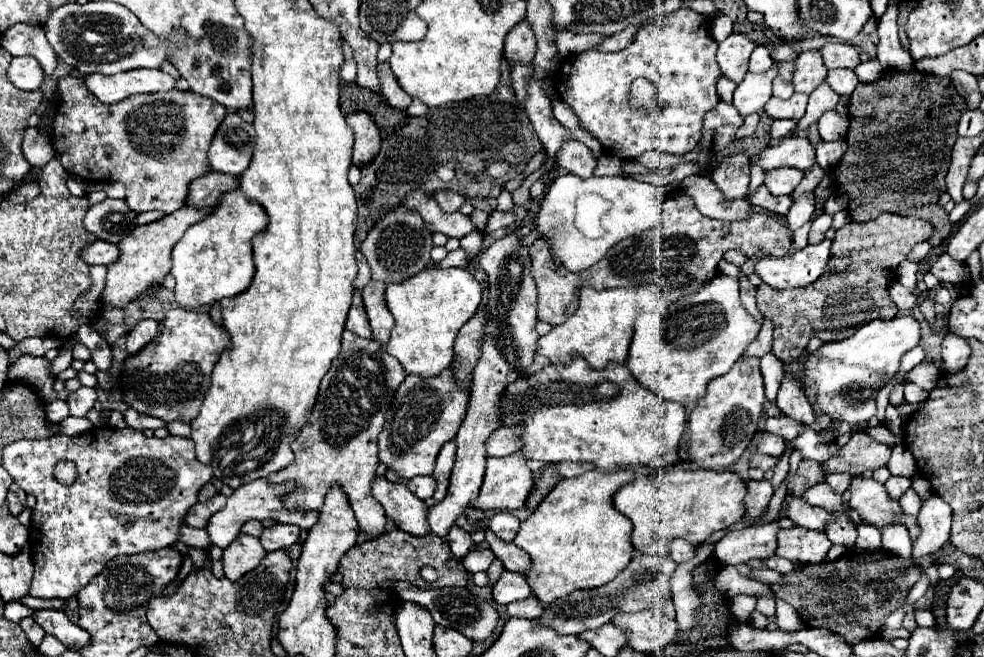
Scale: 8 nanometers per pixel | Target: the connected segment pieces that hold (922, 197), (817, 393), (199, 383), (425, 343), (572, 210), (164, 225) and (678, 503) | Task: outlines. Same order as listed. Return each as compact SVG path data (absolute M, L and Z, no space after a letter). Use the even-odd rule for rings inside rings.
M894 72L888 82L878 82L878 92L874 88L874 94L872 84L858 84L850 96L848 106L848 150L842 156L840 164L834 168L832 180L832 190L848 196L850 220L866 222L868 218L876 218L880 212L926 218L934 224L932 242L938 246L952 232L948 214L938 208L938 200L946 192L944 178L950 168L952 146L956 142L956 126L966 108L966 100L954 90L950 78L936 78L932 74L920 72Z
M896 316L888 322L872 320L846 340L822 344L806 362L806 378L802 380L808 400L830 418L838 418L848 424L872 418L876 414L876 402L872 396L876 394L880 380L898 372L900 356L918 344L918 332L920 322L914 316Z
M186 308L166 312L158 336L136 354L130 354L122 364L120 390L124 402L140 414L156 416L164 422L180 420L190 424L198 416L202 398L210 388L212 368L222 350L230 346L228 342L226 330L206 312Z
M436 264L426 266L422 272L410 276L402 282L392 282L386 286L386 304L396 324L388 340L388 354L400 360L406 374L420 374L424 378L438 376L454 360L454 338L462 324L466 324L478 310L482 300L480 282L466 268L438 268Z
M562 174L558 176L546 196L540 200L538 204L538 212L534 218L534 230L540 234L540 240L548 242L550 252L554 262L558 262L562 268L570 270L570 272L580 272L590 268L592 264L596 264L606 252L608 248L612 248L616 242L636 236L656 224L660 224L660 214L662 214L662 194L658 190L658 186L650 184L650 182L640 182L628 176L610 176L610 178L588 178L582 180L574 174ZM582 230L590 230L590 236L584 234Z
M184 206L182 210L164 216L162 220L156 220L152 224L146 226L138 226L134 228L120 244L120 258L118 262L112 262L106 274L106 286L102 290L102 304L104 306L114 306L114 308L124 308L132 298L136 298L138 294L142 294L146 288L150 288L152 284L160 284L164 280L164 276L170 272L170 252L176 246L176 242L184 236L184 232L200 222L206 214L210 212L210 208L198 210L198 208L190 208Z
M670 468L664 470L662 474L648 474L640 476L634 482L622 486L614 494L614 506L632 520L634 530L632 530L632 544L638 552L644 554L658 554L662 546L666 546L674 538L684 538L692 544L702 544L706 542L714 532L726 530L732 524L740 522L746 516L744 508L744 496L748 488L746 482L730 470L724 472L714 472L714 470L682 470L682 468Z

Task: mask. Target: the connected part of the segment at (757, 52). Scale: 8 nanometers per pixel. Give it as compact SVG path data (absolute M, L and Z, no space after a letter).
M756 46L750 56L750 72L766 72L772 66L772 56L766 46Z

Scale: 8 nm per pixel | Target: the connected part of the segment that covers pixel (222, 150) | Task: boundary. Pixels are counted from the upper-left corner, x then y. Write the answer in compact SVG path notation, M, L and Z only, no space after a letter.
M234 112L226 114L208 148L210 170L238 178L250 164L254 140L256 134L252 124L244 122Z

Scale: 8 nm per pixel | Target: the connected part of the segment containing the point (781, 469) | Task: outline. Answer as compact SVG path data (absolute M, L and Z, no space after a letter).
M786 441L786 449L780 457L779 463L776 466L774 475L772 477L772 484L774 488L779 488L781 482L786 478L790 465L789 458L792 452L792 446L789 441Z

